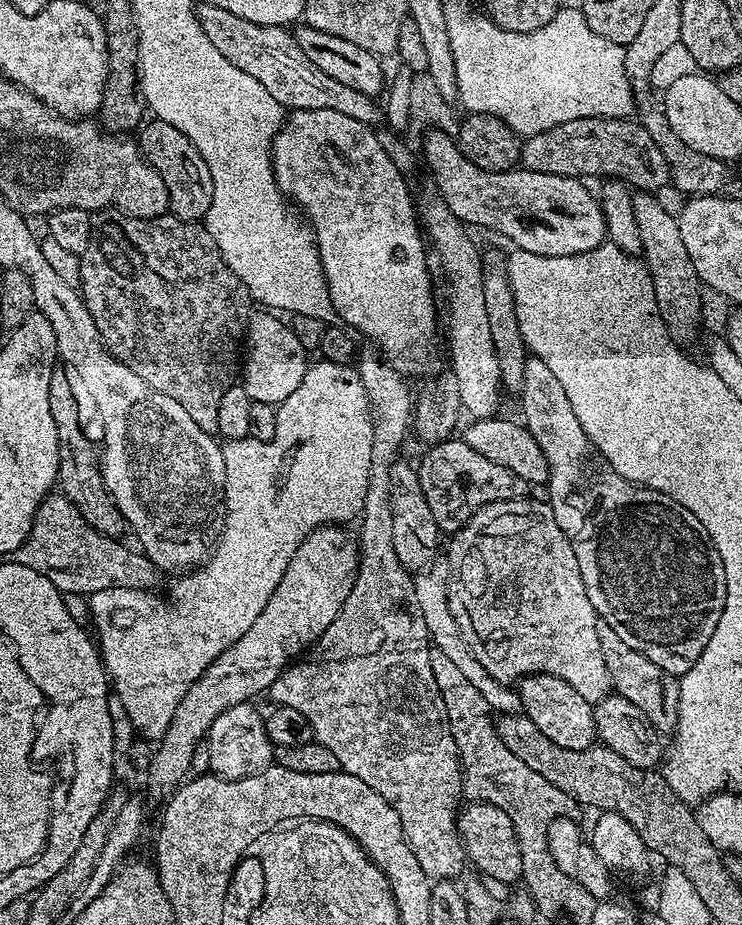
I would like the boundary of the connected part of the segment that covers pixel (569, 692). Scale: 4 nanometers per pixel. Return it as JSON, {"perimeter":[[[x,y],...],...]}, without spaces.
{"perimeter":[[[535,672],[519,681],[518,691],[523,714],[528,716],[551,741],[571,750],[586,750],[597,743],[592,713],[594,705],[582,698],[582,694],[578,694],[578,690],[570,686],[570,682],[557,676]]]}

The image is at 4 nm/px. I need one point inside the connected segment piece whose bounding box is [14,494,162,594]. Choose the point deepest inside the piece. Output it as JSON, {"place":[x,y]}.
{"place":[61,545]}

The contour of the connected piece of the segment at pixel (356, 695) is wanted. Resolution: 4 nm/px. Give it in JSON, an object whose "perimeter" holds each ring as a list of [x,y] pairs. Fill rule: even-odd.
{"perimeter":[[[375,351],[368,352],[359,357],[358,371],[360,381],[364,387],[364,393],[368,396],[368,403],[372,409],[372,449],[370,450],[370,462],[366,466],[366,487],[362,492],[362,515],[359,517],[360,536],[358,535],[358,547],[360,549],[360,565],[356,571],[356,581],[342,606],[338,610],[338,618],[330,622],[330,626],[320,636],[320,639],[308,649],[303,658],[289,663],[288,667],[281,672],[280,677],[269,686],[266,696],[273,700],[272,704],[282,707],[294,707],[302,714],[303,718],[312,727],[314,740],[328,746],[340,764],[348,764],[348,772],[354,774],[354,778],[362,778],[370,790],[378,790],[394,810],[398,810],[398,818],[402,822],[402,830],[406,834],[406,842],[410,850],[414,850],[414,858],[418,858],[418,863],[422,865],[422,870],[433,880],[451,880],[459,877],[459,872],[466,868],[466,857],[464,847],[460,841],[460,831],[456,829],[456,818],[458,809],[462,804],[462,793],[464,790],[464,778],[460,767],[460,751],[456,748],[454,734],[450,730],[448,715],[442,714],[442,706],[446,702],[438,700],[439,690],[424,690],[424,655],[427,654],[430,641],[426,622],[422,622],[422,610],[418,607],[418,597],[414,594],[414,576],[409,569],[398,562],[398,554],[394,554],[394,526],[392,525],[392,515],[390,514],[390,466],[398,459],[400,447],[404,444],[404,435],[410,432],[410,421],[413,414],[414,392],[408,389],[405,377],[396,368],[393,368],[387,360],[381,358]]]}

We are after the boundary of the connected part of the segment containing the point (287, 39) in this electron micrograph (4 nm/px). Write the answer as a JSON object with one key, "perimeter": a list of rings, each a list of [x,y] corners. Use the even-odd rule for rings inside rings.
{"perimeter":[[[207,2],[199,5],[198,13],[202,29],[215,49],[238,69],[262,82],[269,94],[286,110],[338,110],[369,126],[381,123],[381,105],[376,105],[373,97],[362,94],[362,90],[342,86],[342,82],[330,78],[330,74],[322,74],[322,70],[318,70],[314,62],[302,54],[295,35],[287,27],[246,22],[246,18],[238,18],[238,14],[230,14],[230,10],[222,10],[222,6],[212,6]]]}

